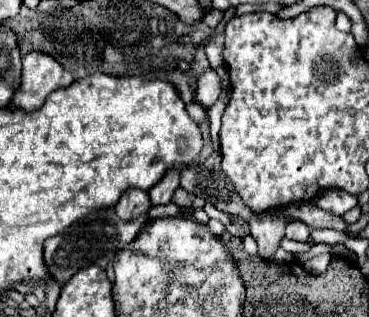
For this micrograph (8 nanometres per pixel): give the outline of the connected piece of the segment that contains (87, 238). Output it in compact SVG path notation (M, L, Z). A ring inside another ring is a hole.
M173 202L165 204L165 206L151 206L147 216L139 216L139 218L131 218L131 220L123 220L117 216L115 208L101 208L101 210L93 210L89 216L73 222L69 228L65 228L63 232L51 236L49 240L45 240L43 244L43 262L47 266L47 272L59 282L65 284L77 270L85 268L85 266L99 266L99 268L107 268L113 258L117 256L117 252L121 252L121 248L125 248L125 244L129 244L129 240L133 240L133 236L137 236L139 228L151 220L151 218L161 218L161 216L179 216L183 214L181 208Z

